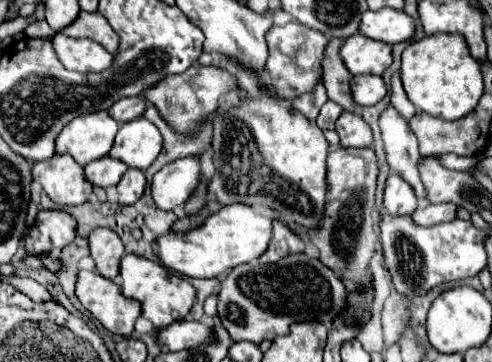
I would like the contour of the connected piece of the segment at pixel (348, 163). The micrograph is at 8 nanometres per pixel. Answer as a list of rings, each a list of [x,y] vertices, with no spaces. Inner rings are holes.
[[[335,148],[329,152],[327,158],[327,208],[325,208],[325,220],[319,230],[311,230],[307,236],[309,240],[321,250],[321,262],[331,268],[345,284],[353,284],[359,288],[369,286],[369,260],[375,250],[377,234],[375,234],[375,220],[373,220],[373,208],[375,208],[375,188],[377,188],[377,156],[373,148]]]

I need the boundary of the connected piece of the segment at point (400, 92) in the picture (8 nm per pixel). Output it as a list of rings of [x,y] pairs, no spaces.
[[[395,74],[393,80],[391,80],[391,92],[393,92],[393,96],[391,96],[393,108],[395,108],[405,120],[411,120],[411,118],[415,116],[415,106],[407,100],[407,94],[405,94],[405,90],[403,90],[403,86],[401,86],[399,74]]]

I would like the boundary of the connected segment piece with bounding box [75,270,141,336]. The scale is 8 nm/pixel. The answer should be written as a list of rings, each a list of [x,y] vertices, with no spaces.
[[[81,270],[77,278],[77,298],[113,334],[131,336],[133,324],[141,314],[141,304],[123,296],[121,286],[105,276]]]

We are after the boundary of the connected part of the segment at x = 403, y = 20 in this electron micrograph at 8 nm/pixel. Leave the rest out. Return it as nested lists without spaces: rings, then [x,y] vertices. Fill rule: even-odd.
[[[383,8],[377,12],[367,10],[363,14],[359,32],[373,40],[397,44],[409,40],[415,34],[415,20],[409,14],[393,8]]]

